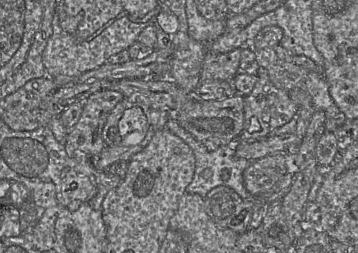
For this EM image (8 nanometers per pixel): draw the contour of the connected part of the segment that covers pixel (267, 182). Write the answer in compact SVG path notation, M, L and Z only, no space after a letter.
M275 153L252 161L243 172L246 190L254 196L270 191L287 174L286 154Z

